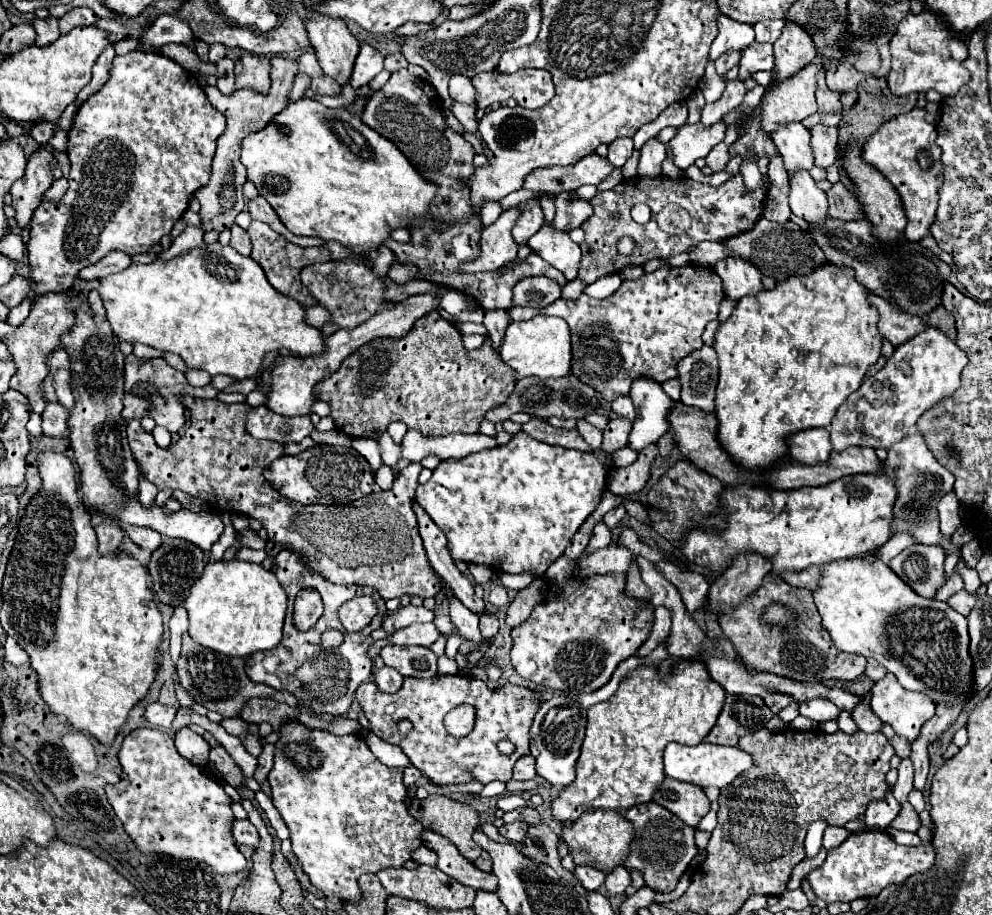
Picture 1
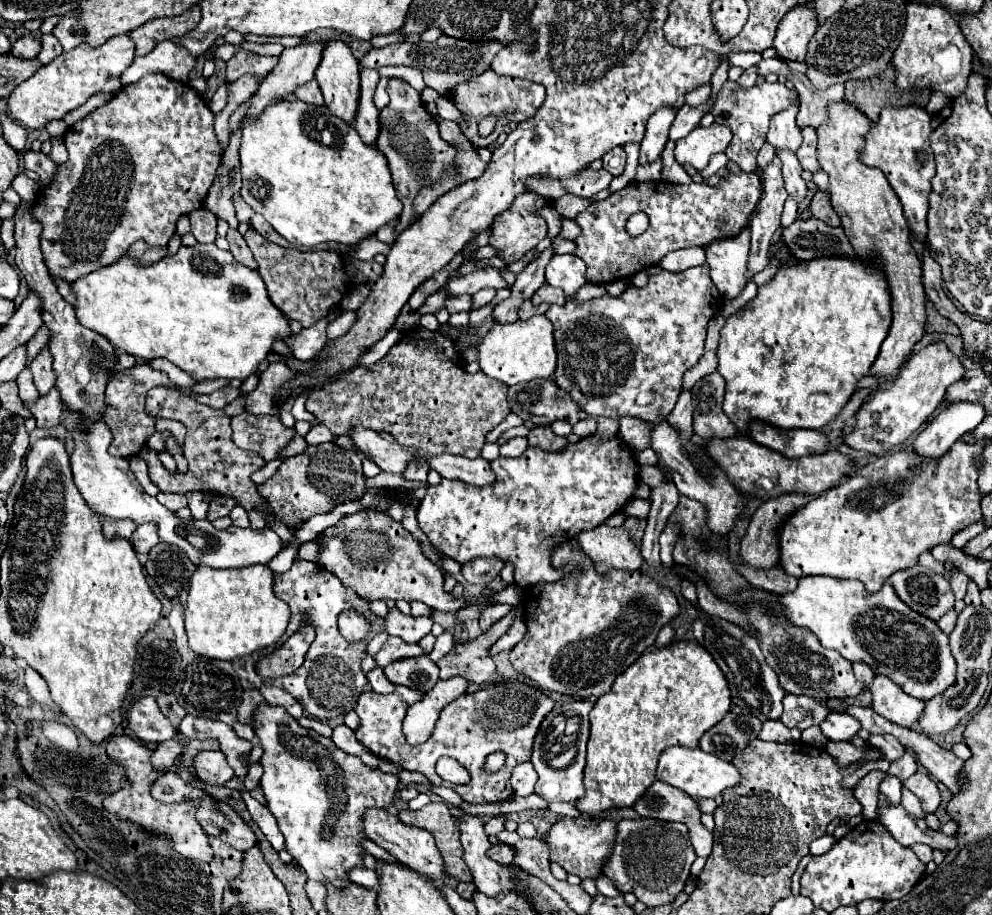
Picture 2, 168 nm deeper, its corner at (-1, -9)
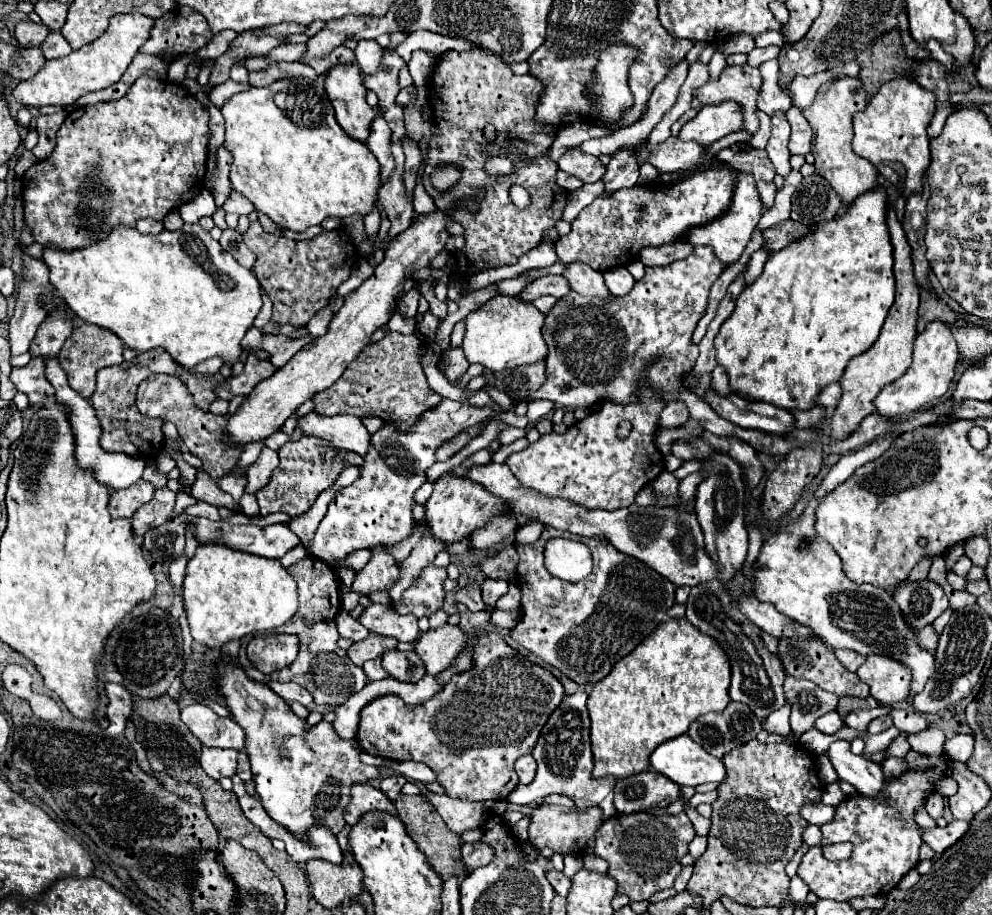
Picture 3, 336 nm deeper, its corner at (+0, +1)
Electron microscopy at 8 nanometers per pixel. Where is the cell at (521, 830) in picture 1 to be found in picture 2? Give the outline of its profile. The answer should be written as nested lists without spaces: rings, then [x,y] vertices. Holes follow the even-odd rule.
[[[496,843],[488,853],[492,853],[492,859],[500,861],[502,865],[510,865],[516,857],[516,849],[512,849],[512,845],[508,843]]]

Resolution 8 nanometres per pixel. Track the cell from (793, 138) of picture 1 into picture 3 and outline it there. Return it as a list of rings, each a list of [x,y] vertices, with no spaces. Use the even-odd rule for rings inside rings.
[[[777,59],[761,63],[759,71],[761,71],[761,77],[763,77],[763,85],[761,85],[761,91],[759,91],[757,107],[761,111],[765,111],[767,115],[773,115],[775,111],[787,111],[791,107],[791,99],[777,85],[777,75],[779,75]]]

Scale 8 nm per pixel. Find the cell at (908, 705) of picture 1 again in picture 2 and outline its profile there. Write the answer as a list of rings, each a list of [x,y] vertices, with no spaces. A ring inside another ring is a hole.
[[[878,675],[868,689],[872,693],[872,709],[896,725],[912,729],[924,713],[924,701],[906,695],[888,677]]]

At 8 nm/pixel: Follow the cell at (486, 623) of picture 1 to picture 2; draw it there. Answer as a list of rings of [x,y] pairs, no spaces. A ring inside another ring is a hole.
[[[500,603],[486,607],[486,609],[482,611],[482,615],[480,615],[480,629],[482,629],[482,631],[488,631],[488,629],[490,629],[496,621],[500,621],[510,609],[512,609],[510,605],[500,605]]]

